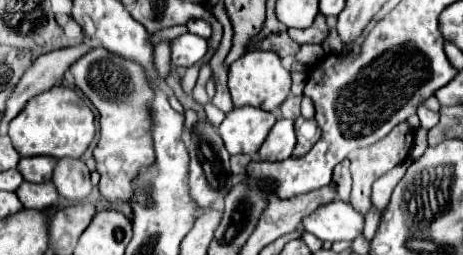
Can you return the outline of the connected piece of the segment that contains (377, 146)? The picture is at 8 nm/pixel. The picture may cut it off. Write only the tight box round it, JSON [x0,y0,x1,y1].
[347,122,413,215]

